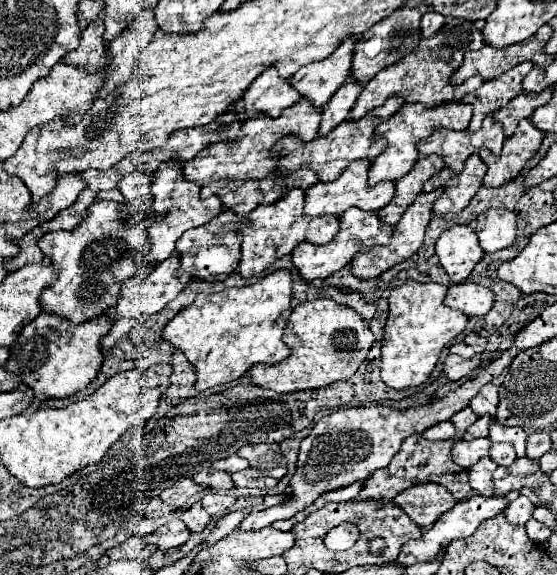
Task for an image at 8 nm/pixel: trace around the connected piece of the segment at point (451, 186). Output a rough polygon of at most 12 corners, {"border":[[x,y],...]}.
{"border":[[473,154],[461,174],[441,170],[423,192],[443,188],[437,216],[459,214],[481,188],[487,166]]}

